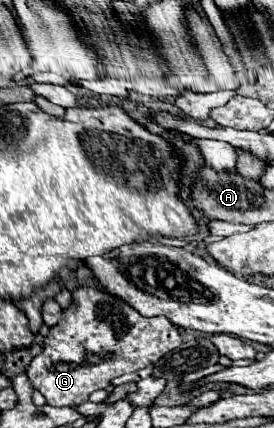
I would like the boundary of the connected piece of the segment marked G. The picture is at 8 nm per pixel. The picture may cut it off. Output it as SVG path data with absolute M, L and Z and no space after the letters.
M80 286L72 292L72 304L58 326L50 328L44 348L32 358L28 378L52 406L82 404L94 390L106 388L116 376L142 370L178 348L182 336L164 316L146 318L124 300L96 286Z

